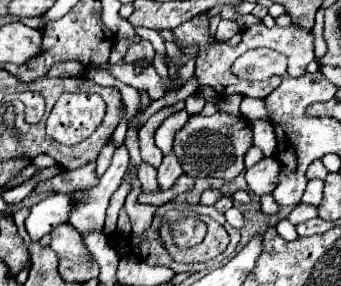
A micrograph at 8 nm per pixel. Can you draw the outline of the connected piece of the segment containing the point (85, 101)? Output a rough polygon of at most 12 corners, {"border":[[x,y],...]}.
{"border":[[63,93],[46,133],[76,145],[102,123],[96,93]]}

